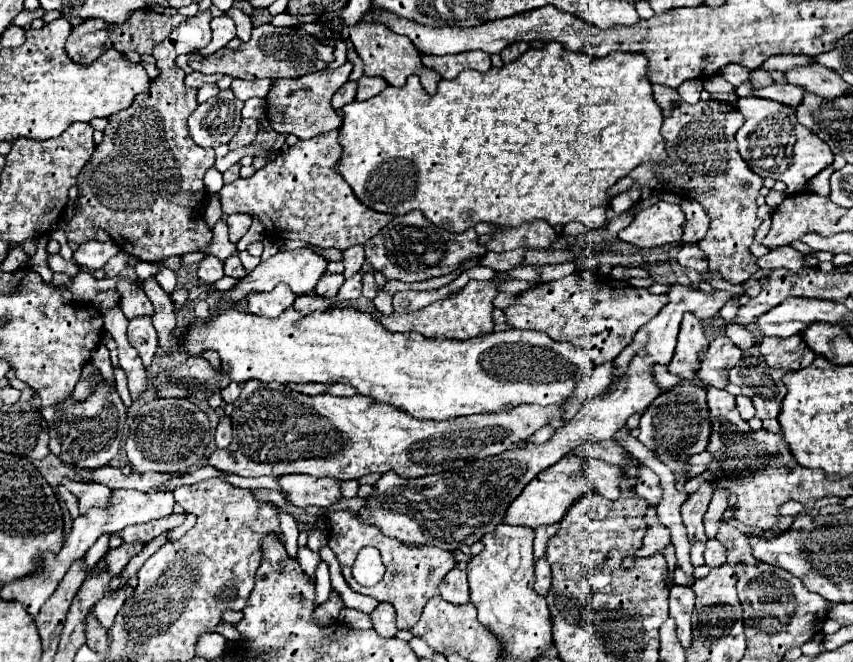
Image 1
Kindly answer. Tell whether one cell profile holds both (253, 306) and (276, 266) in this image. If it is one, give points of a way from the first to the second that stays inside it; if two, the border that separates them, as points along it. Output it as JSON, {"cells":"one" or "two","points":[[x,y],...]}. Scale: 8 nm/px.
{"cells":"two","points":[[247,301],[250,294],[271,292],[281,283],[287,284],[287,287],[290,287],[297,296]]}

